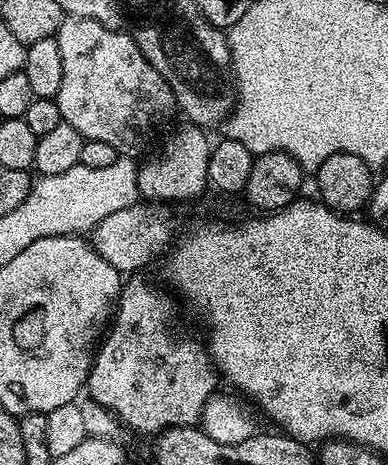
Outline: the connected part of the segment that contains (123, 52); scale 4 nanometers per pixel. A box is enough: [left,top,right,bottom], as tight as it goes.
[55,16,177,158]

